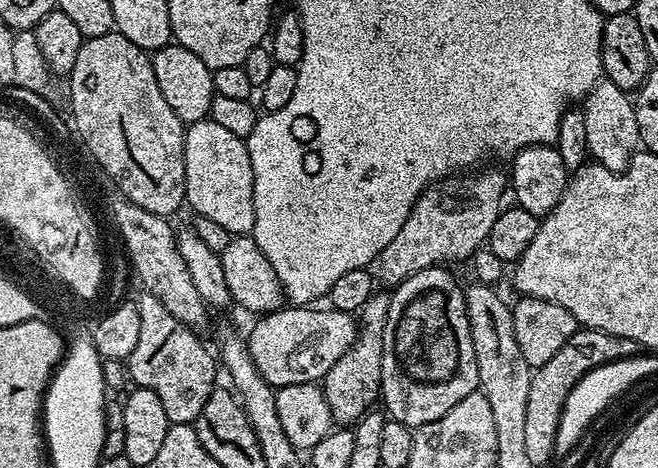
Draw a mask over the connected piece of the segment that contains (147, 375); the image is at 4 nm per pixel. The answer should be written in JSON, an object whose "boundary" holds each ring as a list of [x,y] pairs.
{"boundary":[[[147,294],[141,297],[135,303],[138,306],[138,318],[142,318],[142,330],[138,330],[138,342],[134,346],[134,354],[130,354],[126,361],[131,383],[135,387],[154,390],[154,394],[158,394],[166,410],[169,425],[195,425],[198,414],[202,414],[202,406],[206,406],[206,398],[210,398],[213,388],[217,387],[217,361],[213,353],[212,356],[208,353],[207,346],[200,341],[201,337],[192,329],[182,326],[182,322],[178,322],[178,318],[174,318],[174,314],[170,314],[170,310],[166,310],[166,306],[158,302],[158,298]]]}

